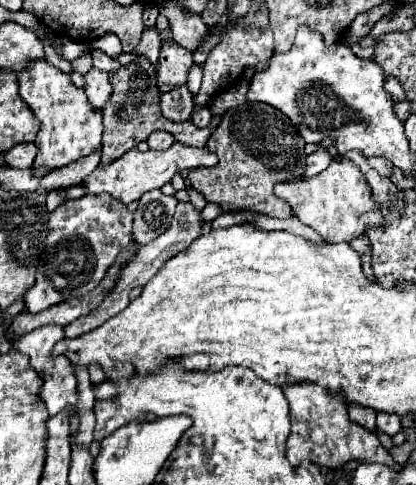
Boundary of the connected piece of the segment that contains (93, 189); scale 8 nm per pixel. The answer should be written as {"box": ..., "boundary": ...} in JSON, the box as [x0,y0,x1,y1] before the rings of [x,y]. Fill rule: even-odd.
{"box":[82,143,218,205],"boundary":[[[174,143],[168,151],[138,151],[136,147],[126,151],[126,155],[114,159],[108,165],[98,165],[92,175],[88,175],[82,181],[82,187],[86,189],[88,195],[100,195],[100,193],[110,193],[114,199],[118,199],[120,203],[128,205],[130,201],[136,201],[142,193],[152,191],[152,189],[160,189],[164,183],[168,183],[172,179],[172,175],[180,173],[182,169],[194,169],[194,167],[212,167],[218,163],[218,157],[214,153],[210,153],[206,147],[198,149],[198,147],[186,147],[182,143]]]}

